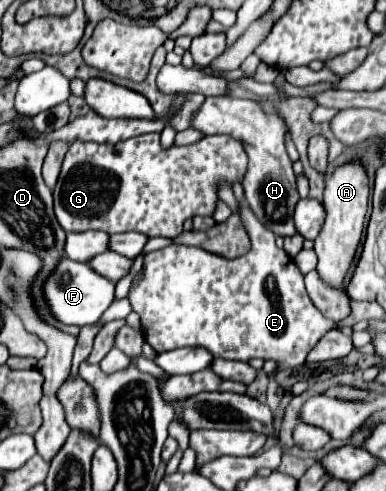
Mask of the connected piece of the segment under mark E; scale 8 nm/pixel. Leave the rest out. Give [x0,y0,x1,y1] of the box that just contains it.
[129,204,335,370]

